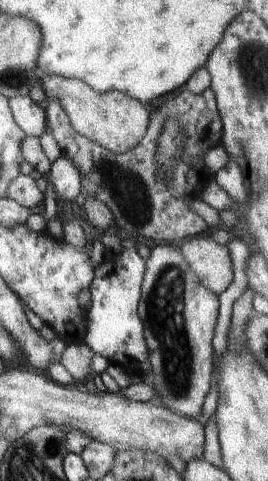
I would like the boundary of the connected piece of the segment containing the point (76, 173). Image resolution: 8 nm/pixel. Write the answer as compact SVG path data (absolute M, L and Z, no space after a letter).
M61 155L56 161L51 162L51 171L48 173L48 177L50 183L54 185L58 198L74 201L83 188L82 174L78 165L69 157Z

